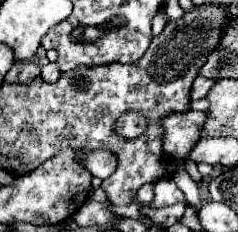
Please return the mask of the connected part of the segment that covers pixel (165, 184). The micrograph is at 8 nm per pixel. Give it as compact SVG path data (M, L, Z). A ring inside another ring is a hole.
M161 179L155 183L155 199L147 205L149 209L161 209L167 205L175 205L175 203L185 203L185 195L183 191L175 185L175 181L171 179Z

